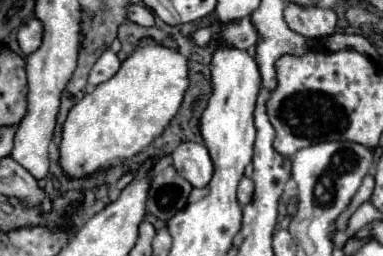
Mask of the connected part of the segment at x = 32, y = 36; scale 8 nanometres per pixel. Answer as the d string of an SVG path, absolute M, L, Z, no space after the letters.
M31 18L17 32L17 40L19 40L19 46L21 46L23 54L35 52L41 46L41 40L43 40L43 24L37 18Z

